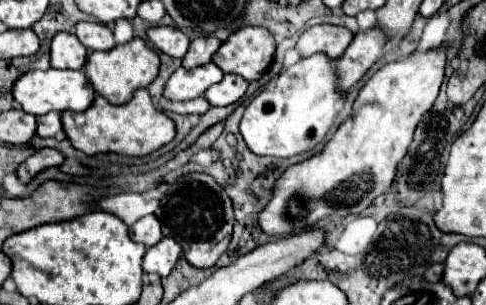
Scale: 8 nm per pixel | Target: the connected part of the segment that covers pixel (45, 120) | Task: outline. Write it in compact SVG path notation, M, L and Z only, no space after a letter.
M51 111L47 115L41 115L37 117L37 135L47 139L47 137L53 137L57 131L63 129L63 123L61 123L61 115Z

